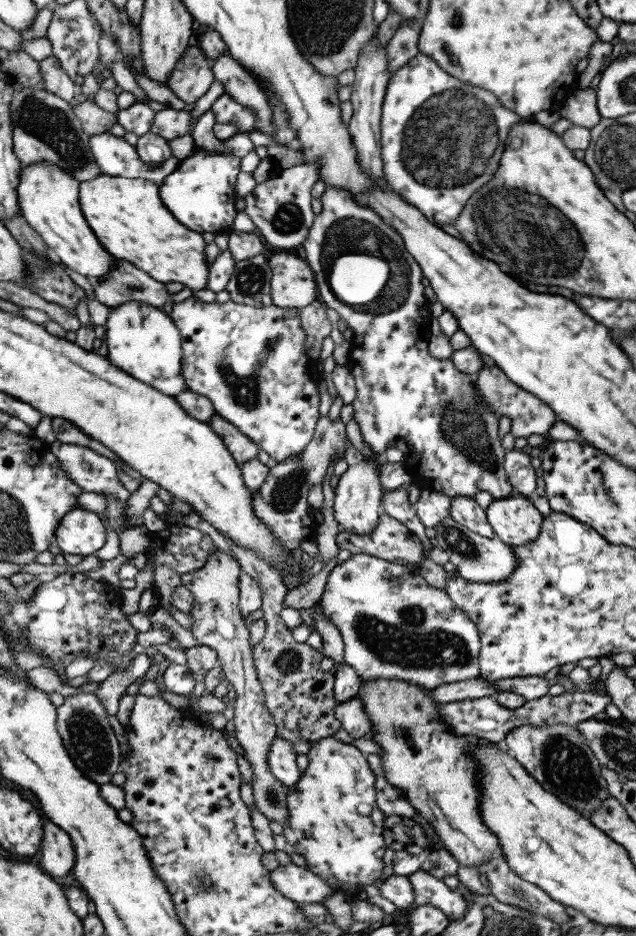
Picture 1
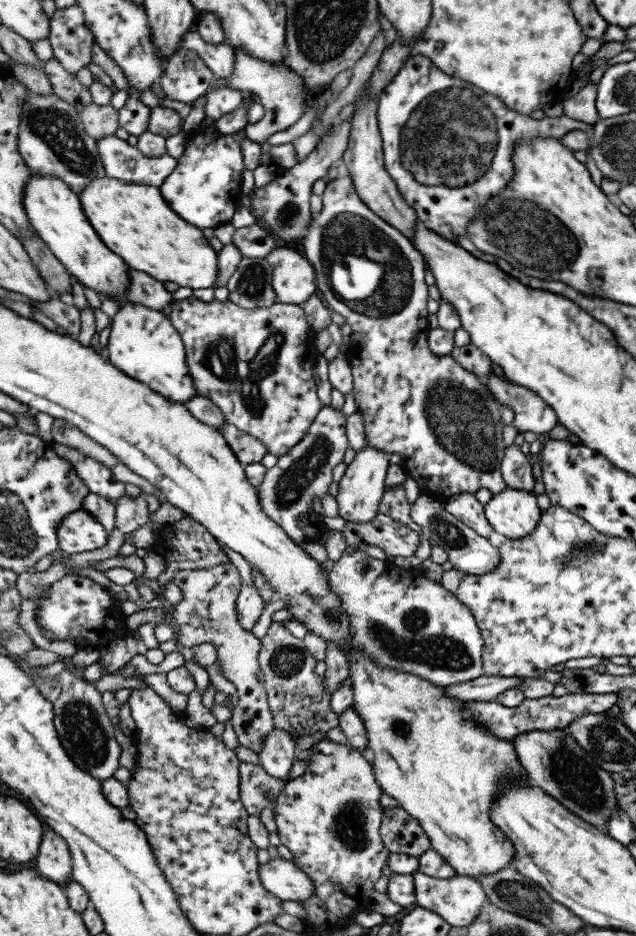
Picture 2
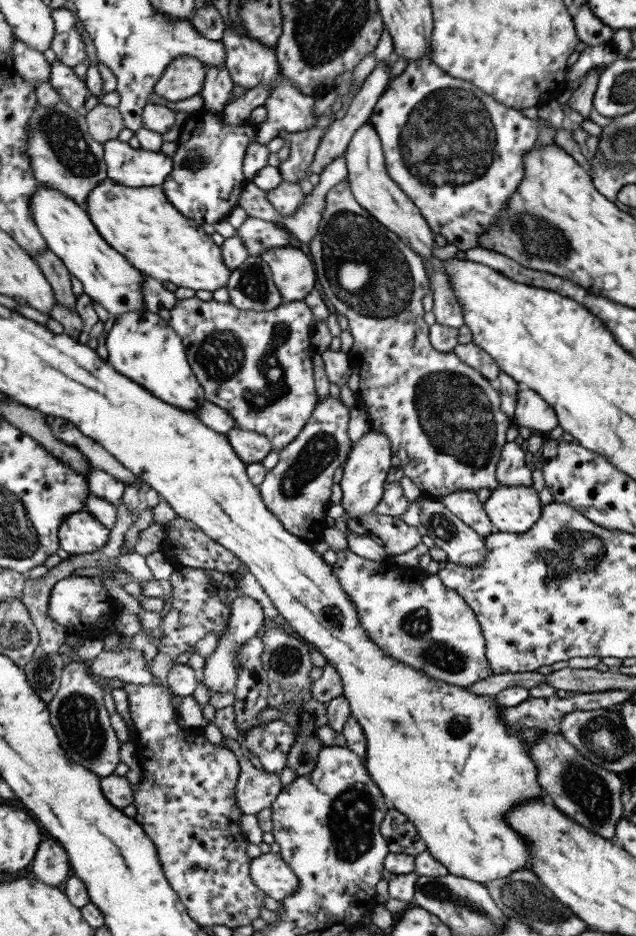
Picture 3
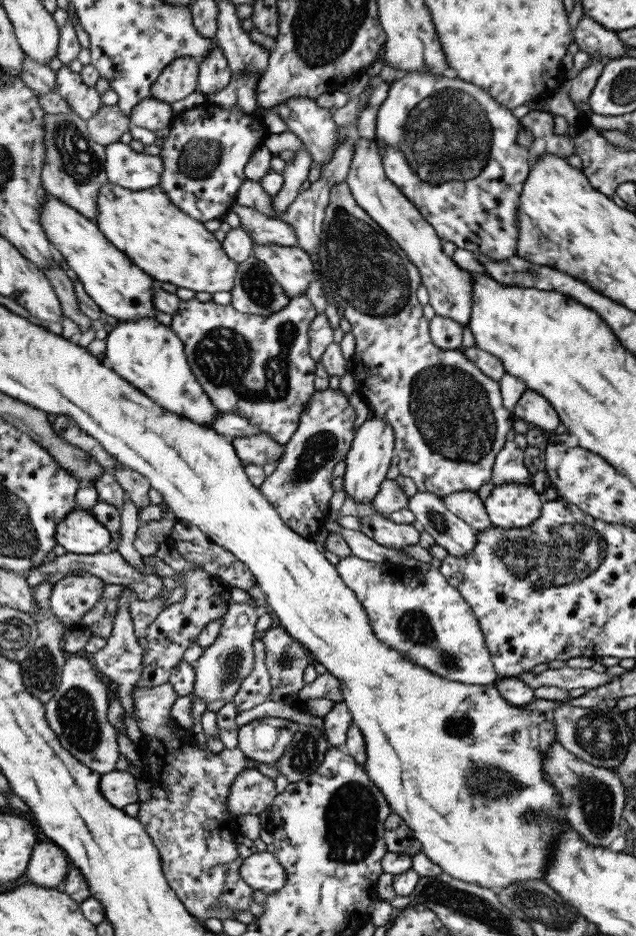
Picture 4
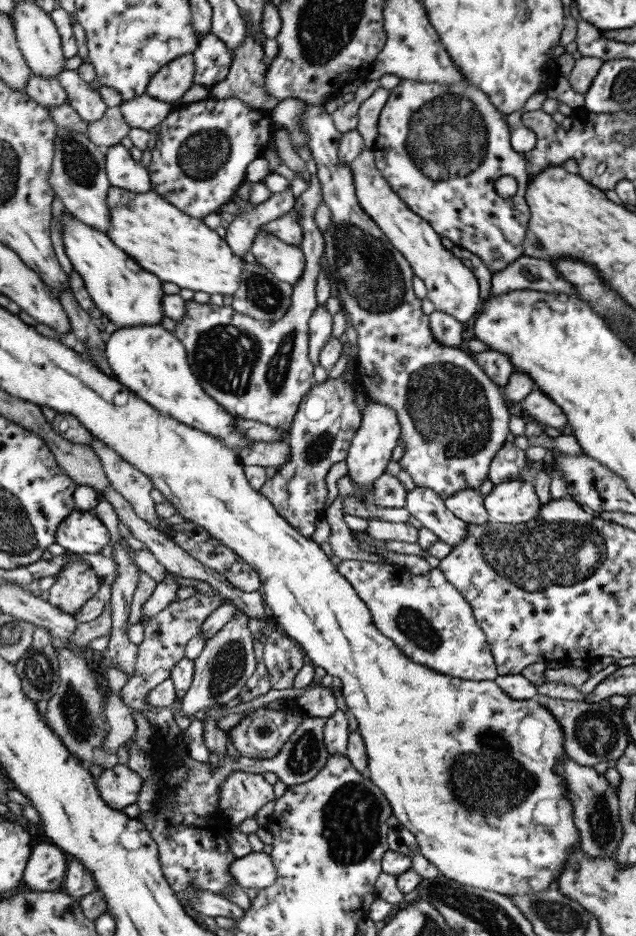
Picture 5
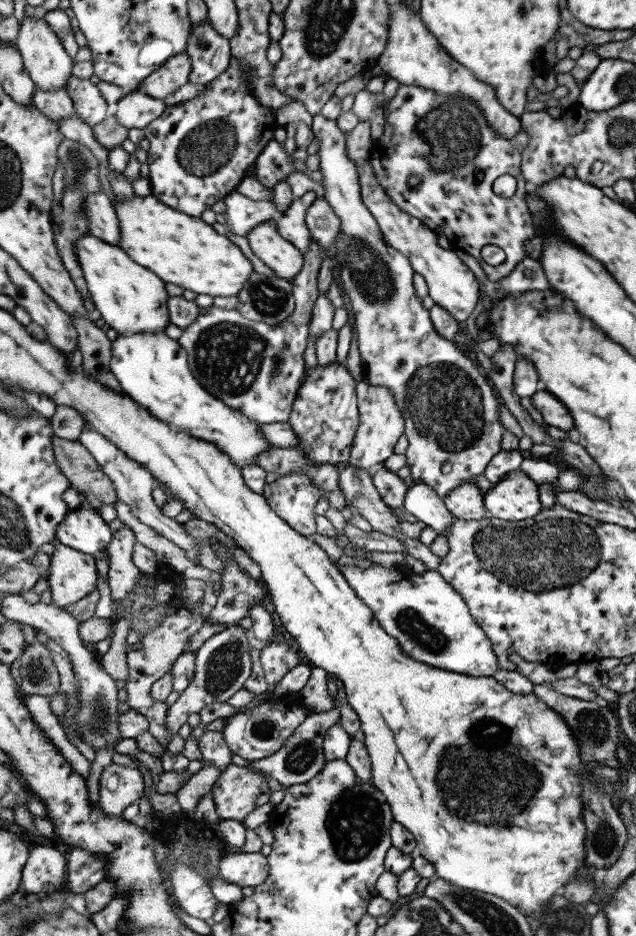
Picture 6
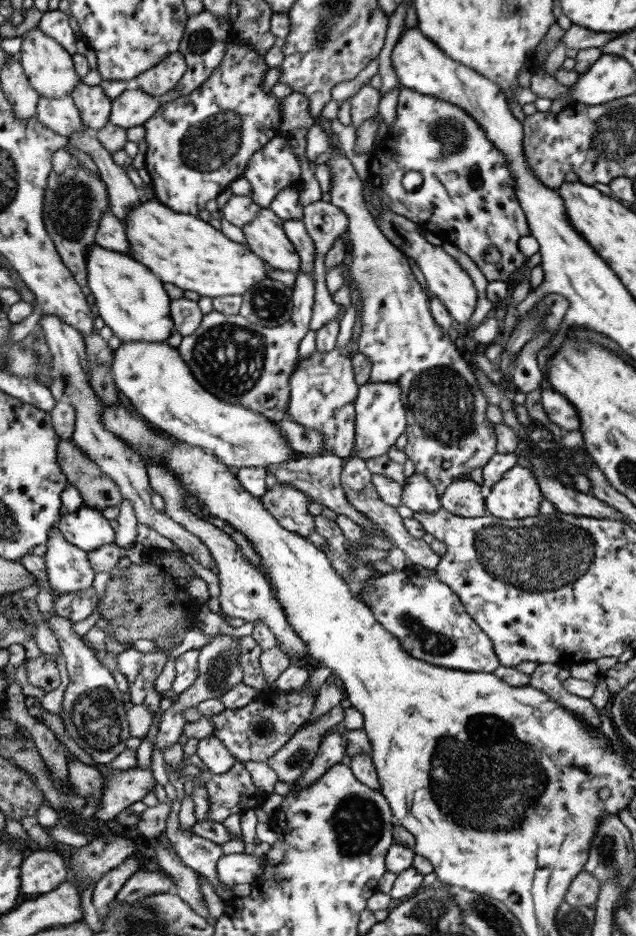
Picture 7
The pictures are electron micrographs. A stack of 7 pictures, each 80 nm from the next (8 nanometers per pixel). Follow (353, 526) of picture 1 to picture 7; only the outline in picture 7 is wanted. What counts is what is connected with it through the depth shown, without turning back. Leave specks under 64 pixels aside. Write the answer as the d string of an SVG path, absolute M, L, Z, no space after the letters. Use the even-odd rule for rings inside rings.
M367 382L359 386L354 401L354 445L350 456L367 462L385 454L389 446L406 430L406 415L399 398L399 386L396 384Z

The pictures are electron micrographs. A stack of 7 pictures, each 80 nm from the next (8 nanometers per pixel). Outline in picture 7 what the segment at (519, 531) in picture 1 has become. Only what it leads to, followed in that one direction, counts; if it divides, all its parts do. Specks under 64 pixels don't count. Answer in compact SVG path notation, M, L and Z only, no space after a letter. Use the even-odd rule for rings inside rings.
M515 465L484 496L487 514L503 520L532 517L537 514L542 496L527 468Z

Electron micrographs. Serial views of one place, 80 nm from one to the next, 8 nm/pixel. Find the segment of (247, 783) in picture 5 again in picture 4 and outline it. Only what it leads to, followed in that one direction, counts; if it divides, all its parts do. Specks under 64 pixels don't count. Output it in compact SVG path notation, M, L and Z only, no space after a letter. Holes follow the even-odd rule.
M245 768L241 770L238 776L234 778L233 784L229 787L229 796L227 796L227 810L235 818L249 815L259 815L264 809L267 809L275 798L275 789L273 780L259 773L255 768Z

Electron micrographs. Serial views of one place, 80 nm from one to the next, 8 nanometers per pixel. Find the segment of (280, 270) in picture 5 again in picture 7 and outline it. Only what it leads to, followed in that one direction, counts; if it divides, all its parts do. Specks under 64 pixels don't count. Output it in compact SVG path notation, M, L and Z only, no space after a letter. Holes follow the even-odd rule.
M268 208L259 209L256 217L242 226L247 248L262 258L271 269L298 272L299 257L285 236L283 220Z

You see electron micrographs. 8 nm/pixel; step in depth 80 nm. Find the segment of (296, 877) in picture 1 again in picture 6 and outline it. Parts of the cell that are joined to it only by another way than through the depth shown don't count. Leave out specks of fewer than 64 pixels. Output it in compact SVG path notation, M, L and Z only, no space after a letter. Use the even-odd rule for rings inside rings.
M227 853L219 862L219 877L242 887L259 886L269 874L266 856L258 853Z

